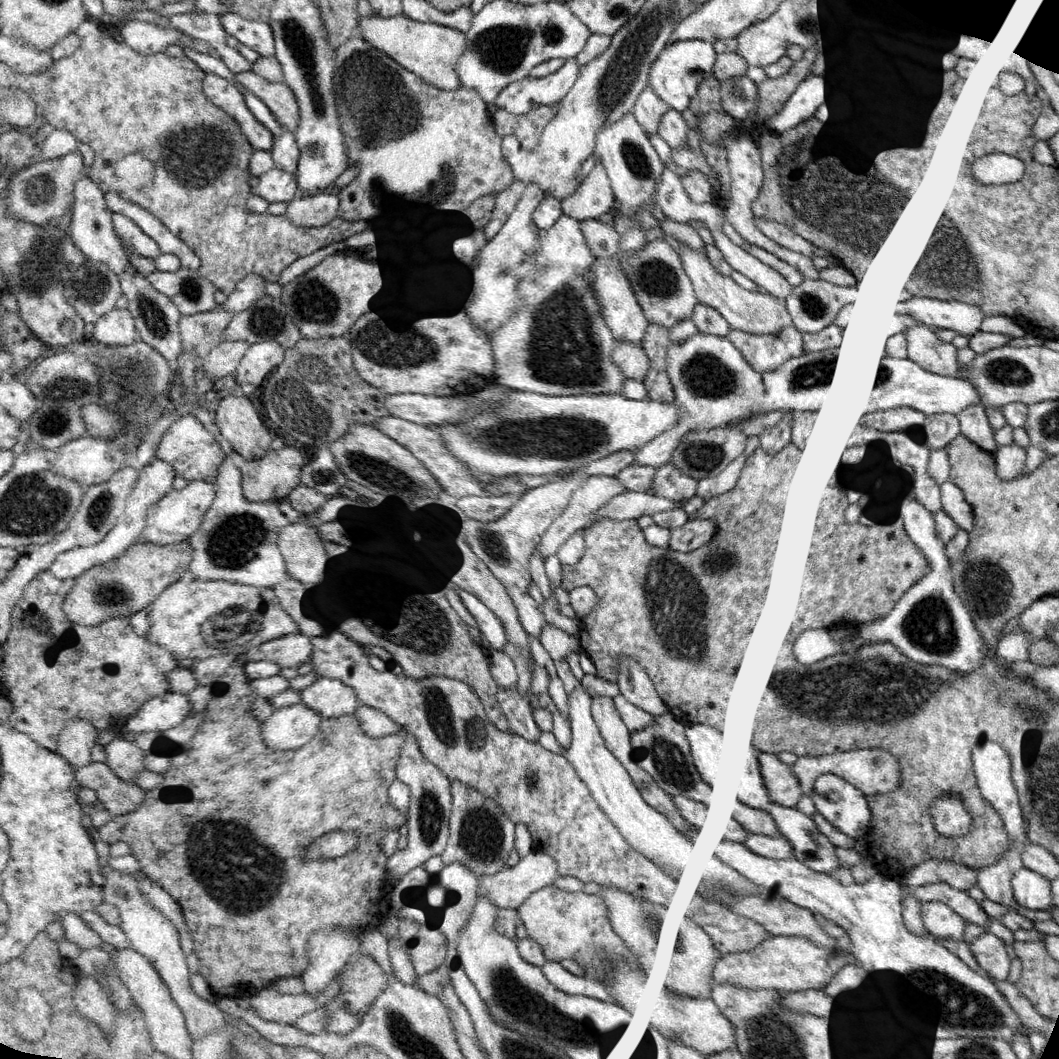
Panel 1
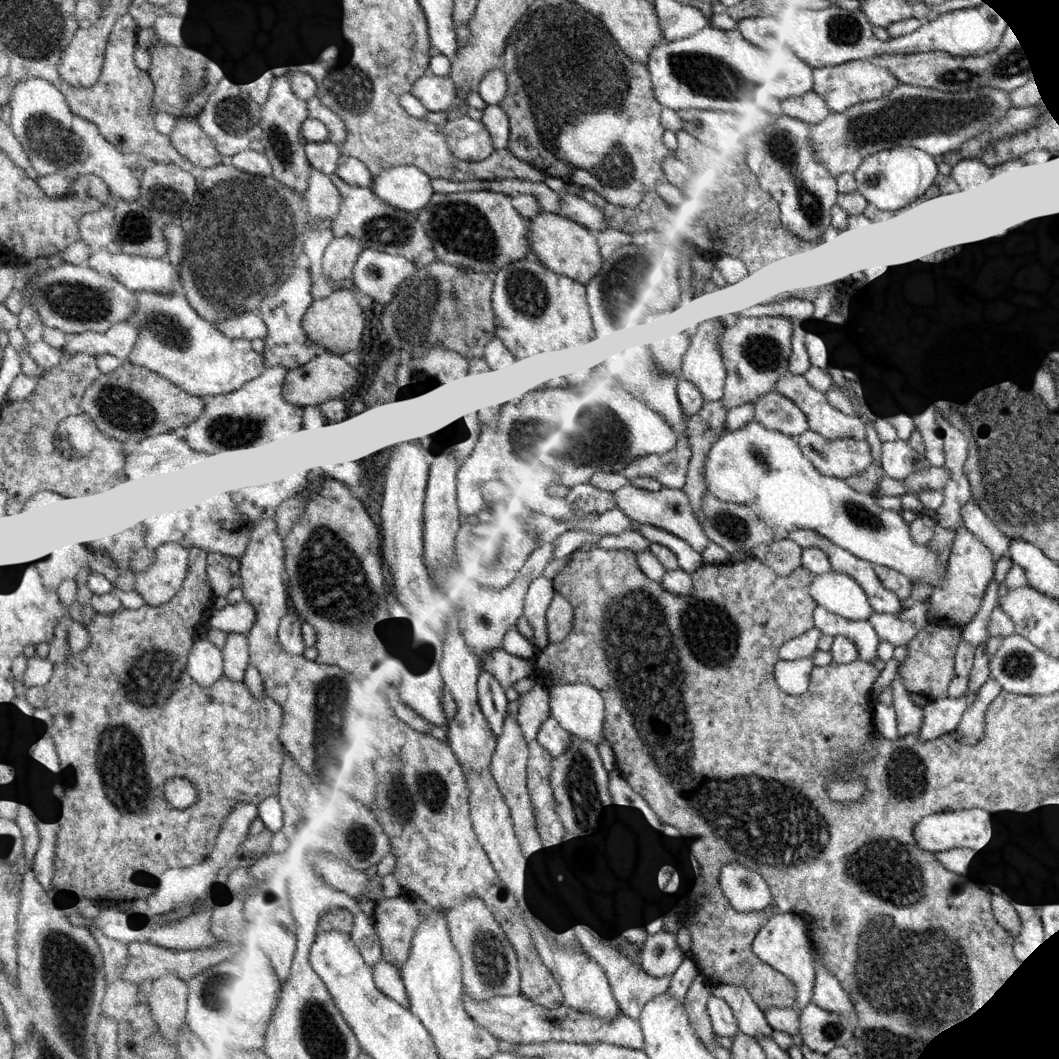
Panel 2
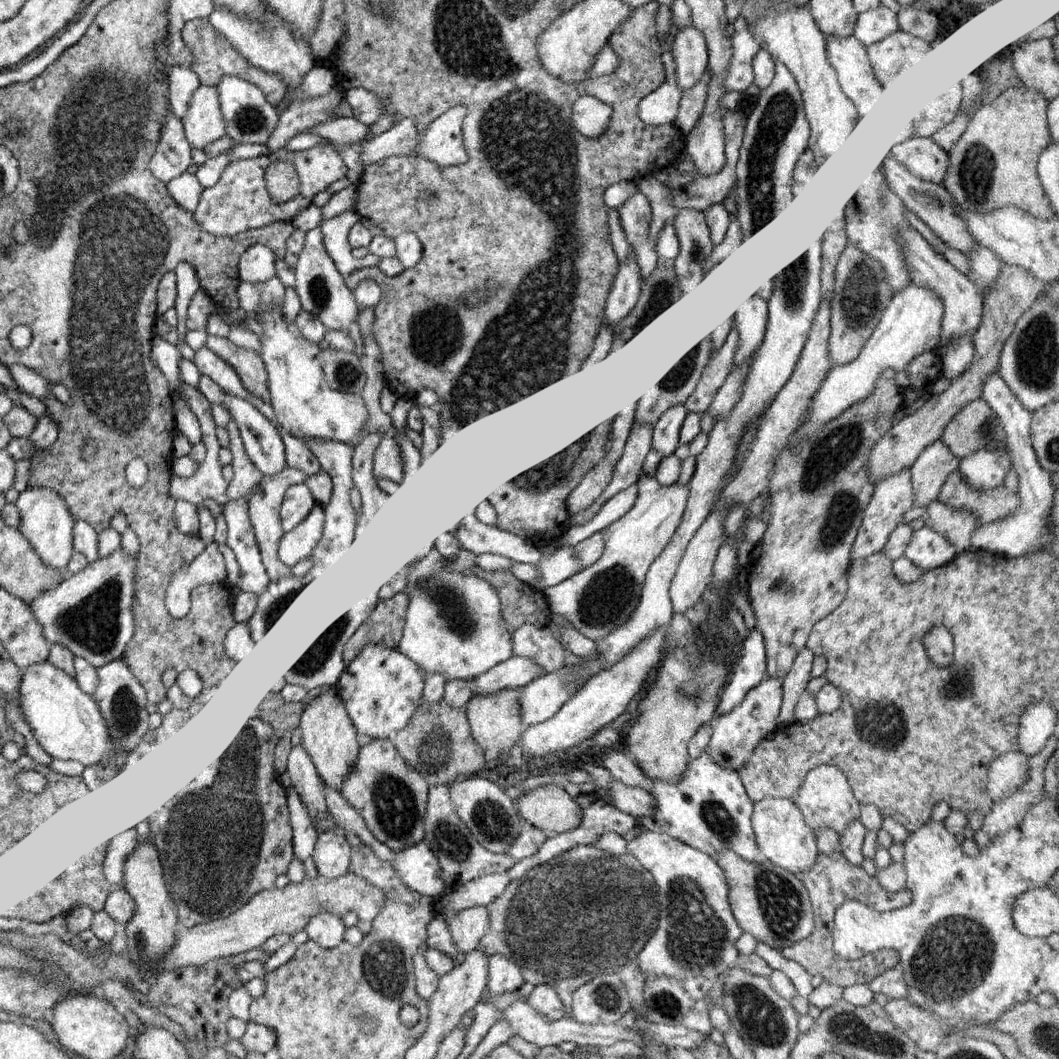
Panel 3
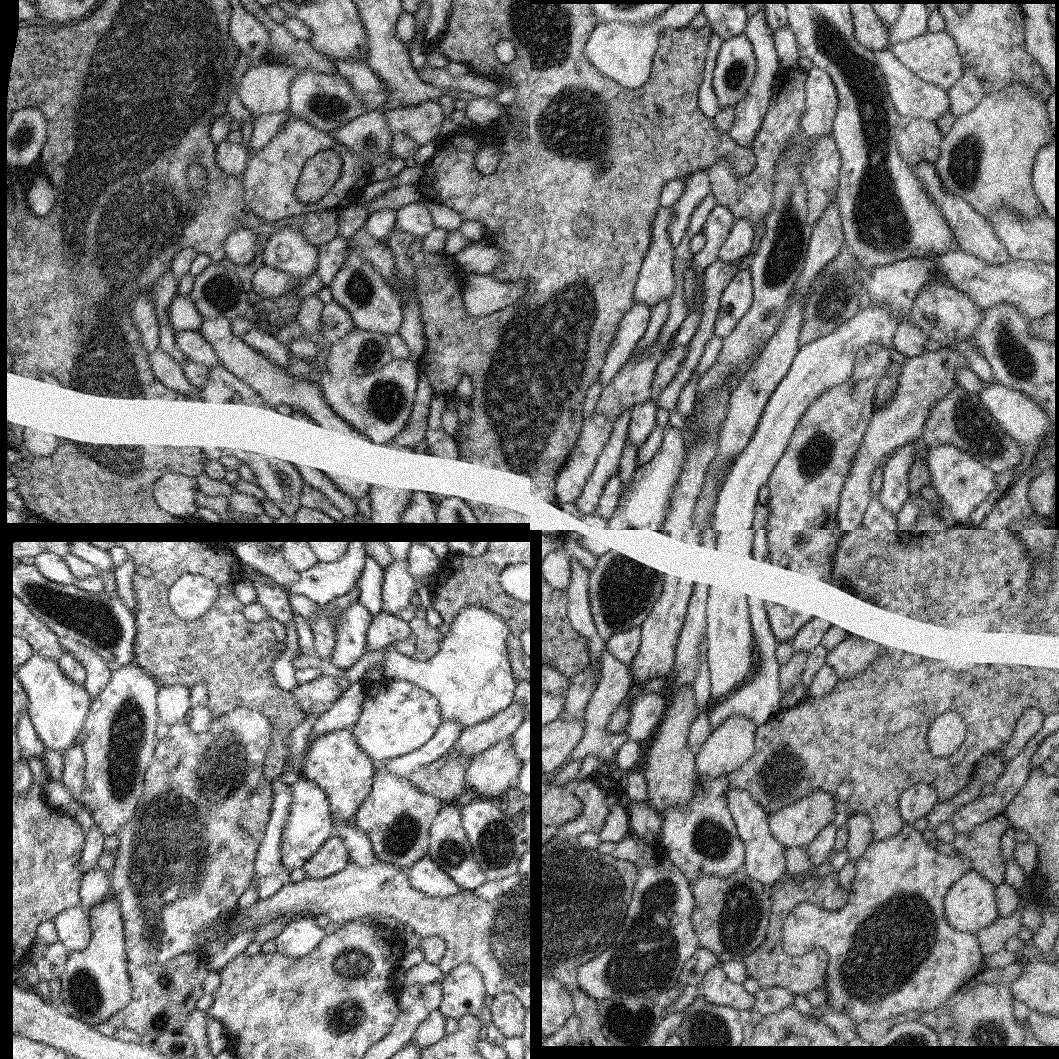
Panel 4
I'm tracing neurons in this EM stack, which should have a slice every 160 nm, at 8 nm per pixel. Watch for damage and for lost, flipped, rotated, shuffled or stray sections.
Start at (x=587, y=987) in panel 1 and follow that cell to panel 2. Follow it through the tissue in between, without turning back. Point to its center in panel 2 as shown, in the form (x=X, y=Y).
(x=386, y=977)

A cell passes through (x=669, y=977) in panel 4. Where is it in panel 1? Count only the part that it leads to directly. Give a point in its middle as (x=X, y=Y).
(x=178, y=514)

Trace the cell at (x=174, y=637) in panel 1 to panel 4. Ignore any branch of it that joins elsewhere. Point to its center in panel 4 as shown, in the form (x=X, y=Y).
(x=765, y=860)

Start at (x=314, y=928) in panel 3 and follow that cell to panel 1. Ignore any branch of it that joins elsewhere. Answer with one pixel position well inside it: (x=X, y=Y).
(x=273, y=186)

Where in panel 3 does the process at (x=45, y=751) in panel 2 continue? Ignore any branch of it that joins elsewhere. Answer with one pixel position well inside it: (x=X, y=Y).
(x=1037, y=725)

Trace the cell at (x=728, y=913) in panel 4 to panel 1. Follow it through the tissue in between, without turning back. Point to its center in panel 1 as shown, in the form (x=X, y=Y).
(x=127, y=585)

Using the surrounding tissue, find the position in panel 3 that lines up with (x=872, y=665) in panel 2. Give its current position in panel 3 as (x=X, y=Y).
(x=341, y=201)

